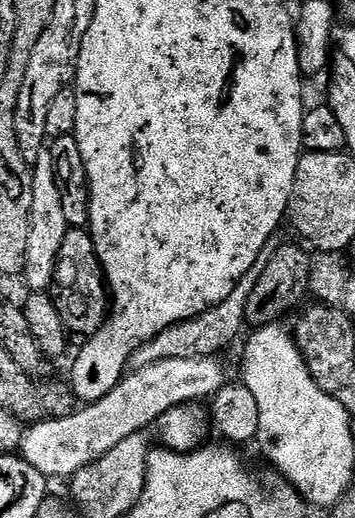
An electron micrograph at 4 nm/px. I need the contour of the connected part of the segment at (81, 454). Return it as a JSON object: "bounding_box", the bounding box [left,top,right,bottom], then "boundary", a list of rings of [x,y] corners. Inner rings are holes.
{"bounding_box":[20,355,228,477],"boundary":[[[212,355],[191,359],[157,359],[147,367],[131,370],[118,382],[116,389],[100,397],[100,401],[79,406],[63,419],[46,417],[27,426],[20,454],[33,467],[40,469],[42,475],[71,477],[81,467],[88,466],[115,448],[124,438],[157,424],[158,418],[168,413],[168,409],[213,397],[228,379],[218,361]]]}

